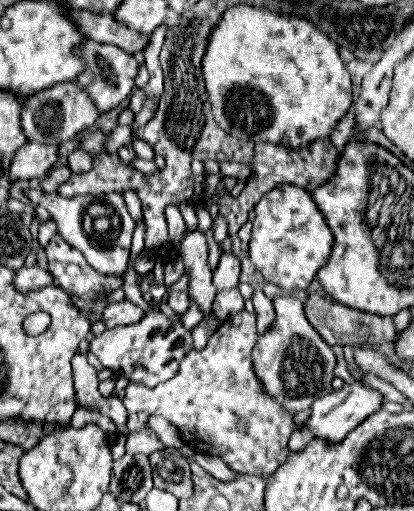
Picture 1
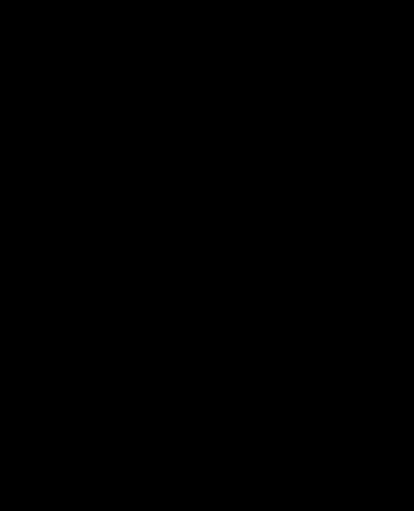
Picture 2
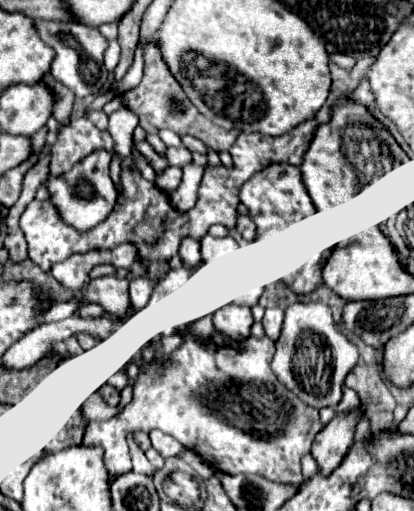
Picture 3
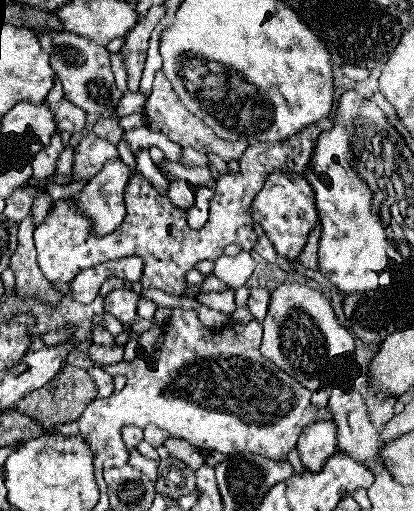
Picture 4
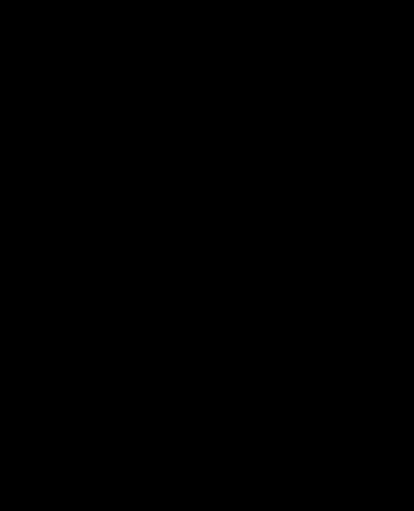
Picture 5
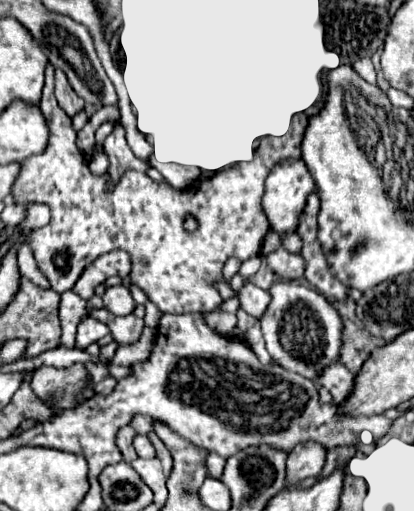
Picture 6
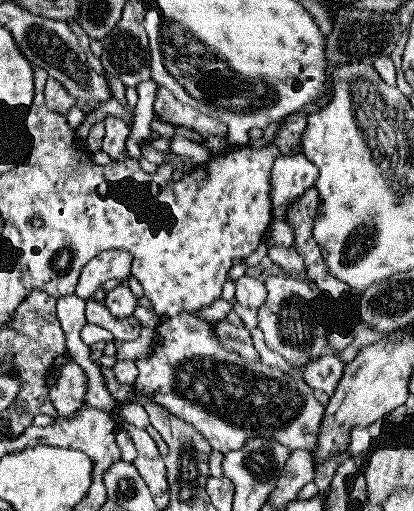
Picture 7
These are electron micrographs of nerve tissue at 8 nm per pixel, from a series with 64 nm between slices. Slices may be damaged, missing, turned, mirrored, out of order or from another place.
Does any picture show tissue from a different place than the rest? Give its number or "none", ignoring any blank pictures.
none

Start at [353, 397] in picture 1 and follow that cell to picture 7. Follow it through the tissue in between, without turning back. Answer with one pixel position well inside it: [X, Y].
[300, 469]

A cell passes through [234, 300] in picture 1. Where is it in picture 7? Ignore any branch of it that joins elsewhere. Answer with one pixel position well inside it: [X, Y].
[184, 234]

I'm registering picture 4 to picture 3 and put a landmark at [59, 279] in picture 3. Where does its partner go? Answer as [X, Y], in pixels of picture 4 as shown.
[70, 295]

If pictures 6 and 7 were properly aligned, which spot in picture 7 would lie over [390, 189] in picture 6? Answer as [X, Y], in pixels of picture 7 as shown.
[390, 200]

